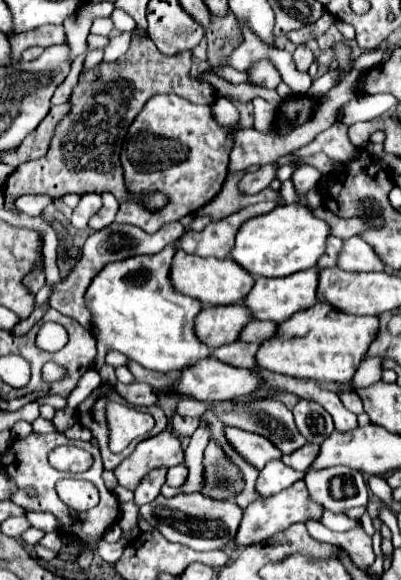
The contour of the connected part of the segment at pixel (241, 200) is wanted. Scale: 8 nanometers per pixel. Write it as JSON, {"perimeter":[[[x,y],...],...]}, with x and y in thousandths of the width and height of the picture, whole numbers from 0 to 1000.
{"perimeter":[[[613,293],[596,295],[596,298],[571,298],[551,333],[526,350],[516,350],[506,360],[496,360],[491,371],[496,367],[521,367],[536,381],[546,381],[546,378],[556,378],[556,374],[566,374],[566,371],[616,357],[616,353],[631,353],[631,350],[646,350],[646,347],[691,347],[696,343],[696,333],[676,329],[671,322],[656,326],[651,333],[641,333],[641,336],[606,336],[606,333],[596,333],[591,329],[591,316],[596,316],[596,309],[611,298]]]}

